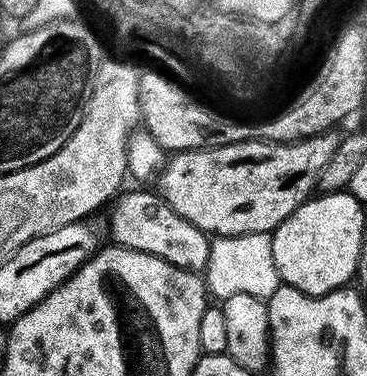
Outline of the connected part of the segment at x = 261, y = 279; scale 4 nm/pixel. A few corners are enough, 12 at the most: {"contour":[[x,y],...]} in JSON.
{"contour":[[268,233],[216,236],[203,273],[219,301],[281,286]]}

